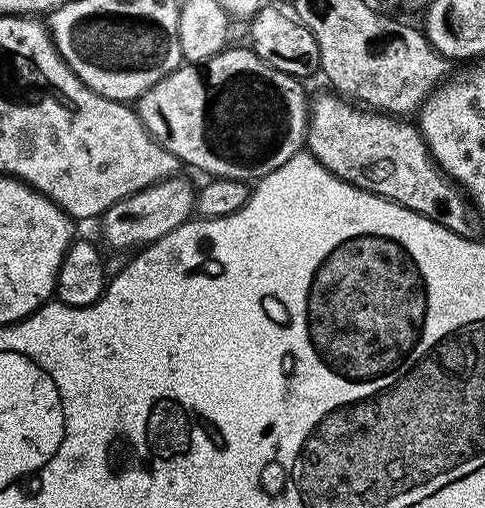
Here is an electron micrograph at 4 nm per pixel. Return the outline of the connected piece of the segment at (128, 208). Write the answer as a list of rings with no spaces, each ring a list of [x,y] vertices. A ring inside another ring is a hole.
[[[181,178],[161,179],[107,208],[99,219],[106,245],[117,251],[125,251],[128,247],[140,249],[159,241],[159,237],[171,233],[171,229],[188,223],[195,211],[195,187]]]

